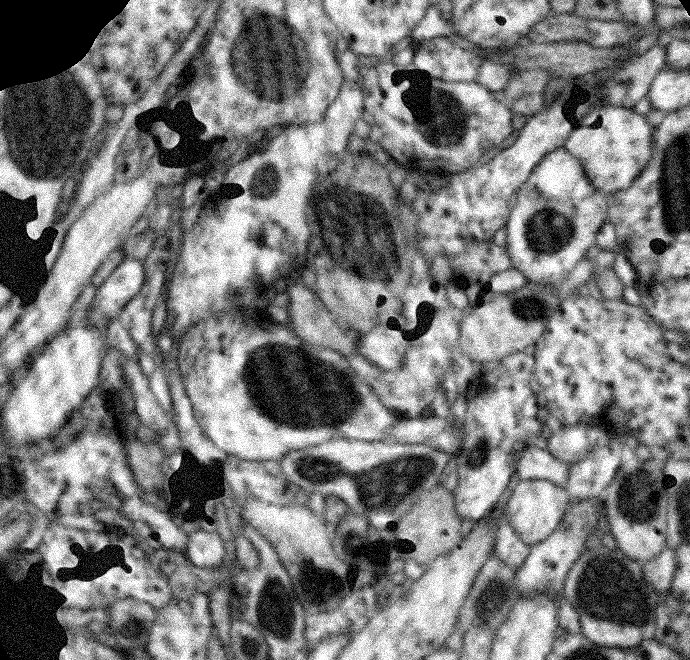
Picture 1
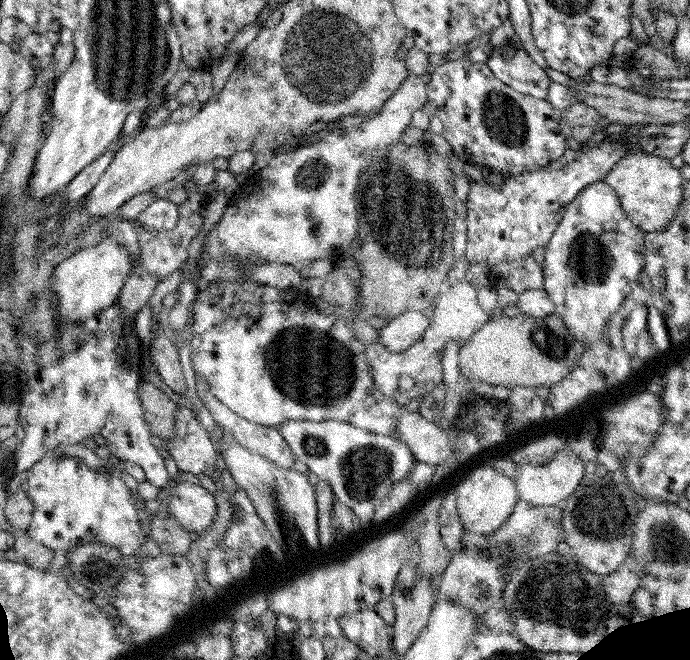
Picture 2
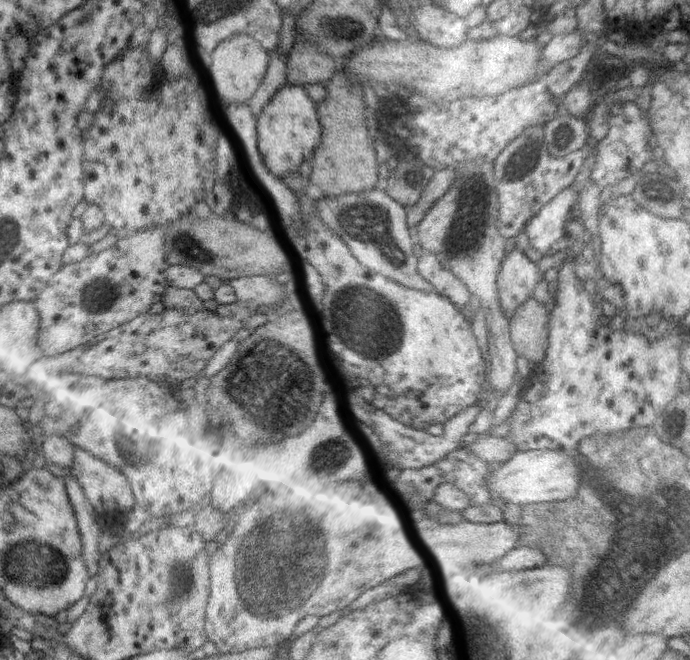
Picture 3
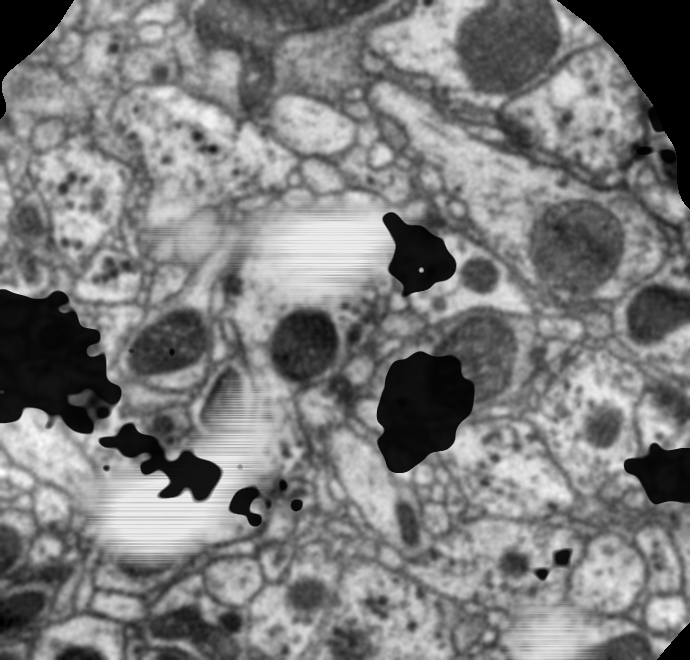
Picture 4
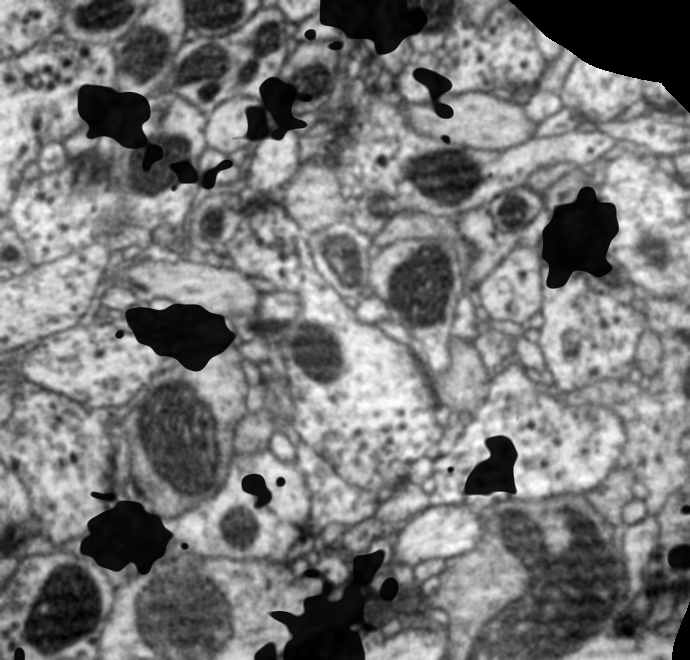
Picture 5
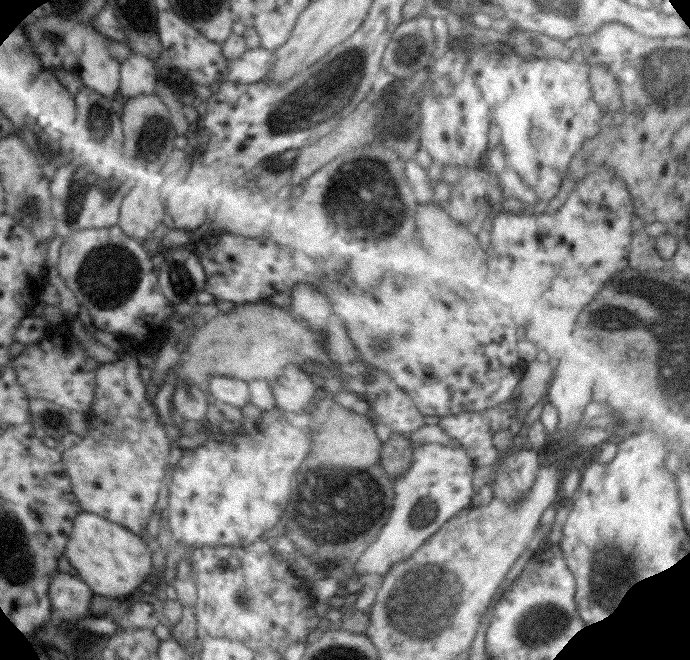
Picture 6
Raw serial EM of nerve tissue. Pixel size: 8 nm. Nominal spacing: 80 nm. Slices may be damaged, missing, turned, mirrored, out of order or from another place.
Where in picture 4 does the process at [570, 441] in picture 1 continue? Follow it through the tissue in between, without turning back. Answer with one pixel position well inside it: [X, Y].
[275, 558]

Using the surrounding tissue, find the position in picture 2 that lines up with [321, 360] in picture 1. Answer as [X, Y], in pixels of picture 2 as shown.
[340, 347]

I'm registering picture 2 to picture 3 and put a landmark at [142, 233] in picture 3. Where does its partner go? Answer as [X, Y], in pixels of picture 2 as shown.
[593, 346]

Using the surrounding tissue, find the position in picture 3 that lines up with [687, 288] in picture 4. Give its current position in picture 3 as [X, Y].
[175, 622]

